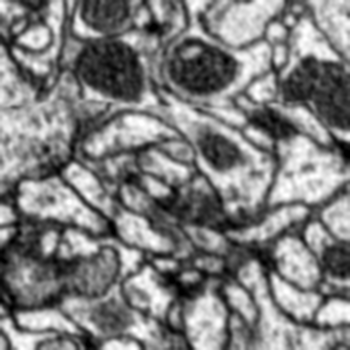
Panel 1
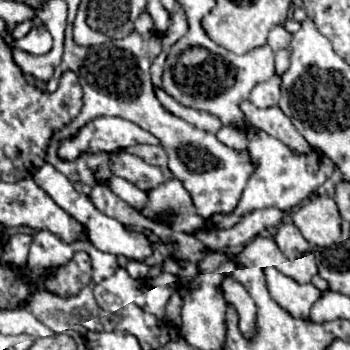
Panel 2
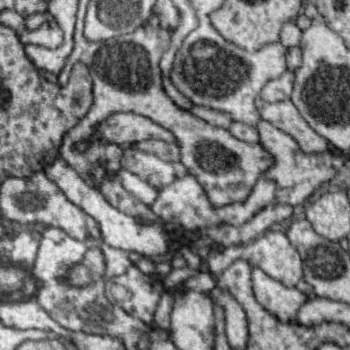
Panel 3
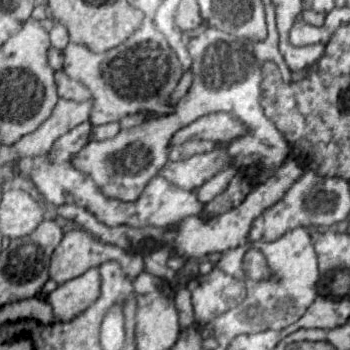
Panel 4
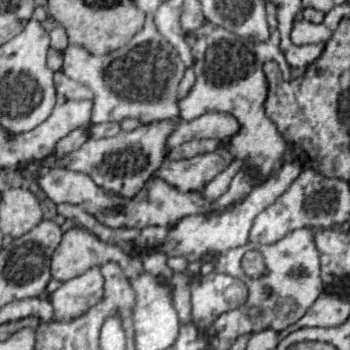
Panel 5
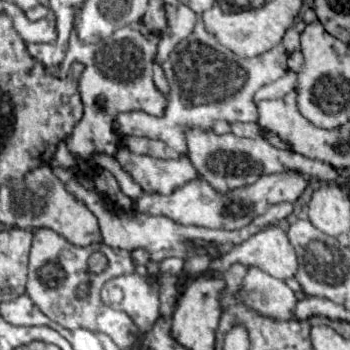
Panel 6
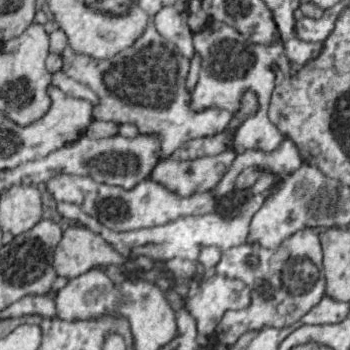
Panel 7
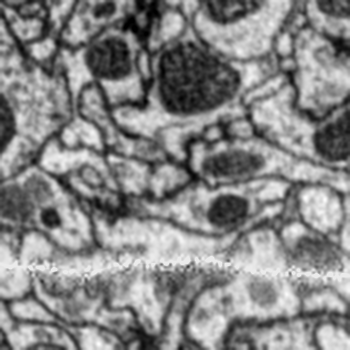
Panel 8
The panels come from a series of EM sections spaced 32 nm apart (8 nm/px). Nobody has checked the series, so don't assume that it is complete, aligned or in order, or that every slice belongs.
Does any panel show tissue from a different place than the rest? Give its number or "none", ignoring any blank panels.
none

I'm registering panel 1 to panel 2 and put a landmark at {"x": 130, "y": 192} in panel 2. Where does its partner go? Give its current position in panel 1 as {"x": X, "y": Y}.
{"x": 157, "y": 188}

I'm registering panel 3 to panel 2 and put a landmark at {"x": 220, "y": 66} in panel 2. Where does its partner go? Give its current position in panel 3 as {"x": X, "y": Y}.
{"x": 232, "y": 61}

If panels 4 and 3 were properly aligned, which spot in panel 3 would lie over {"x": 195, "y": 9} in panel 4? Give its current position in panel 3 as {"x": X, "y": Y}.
{"x": 154, "y": 9}

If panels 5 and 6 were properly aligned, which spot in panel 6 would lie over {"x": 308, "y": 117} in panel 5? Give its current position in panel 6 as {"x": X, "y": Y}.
{"x": 41, "y": 117}

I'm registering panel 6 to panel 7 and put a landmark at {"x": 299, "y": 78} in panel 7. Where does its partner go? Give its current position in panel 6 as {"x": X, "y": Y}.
{"x": 50, "y": 78}

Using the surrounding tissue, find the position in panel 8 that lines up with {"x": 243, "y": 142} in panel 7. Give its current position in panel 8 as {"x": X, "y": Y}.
{"x": 97, "y": 142}

